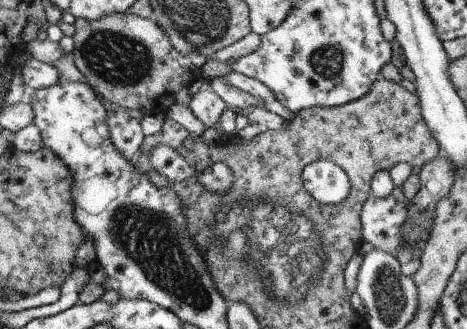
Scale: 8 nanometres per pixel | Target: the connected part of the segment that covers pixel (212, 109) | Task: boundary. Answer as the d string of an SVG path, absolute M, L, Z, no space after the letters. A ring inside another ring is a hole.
M203 87L191 96L188 108L190 112L203 124L205 129L218 124L220 114L226 109L225 102L210 88Z

